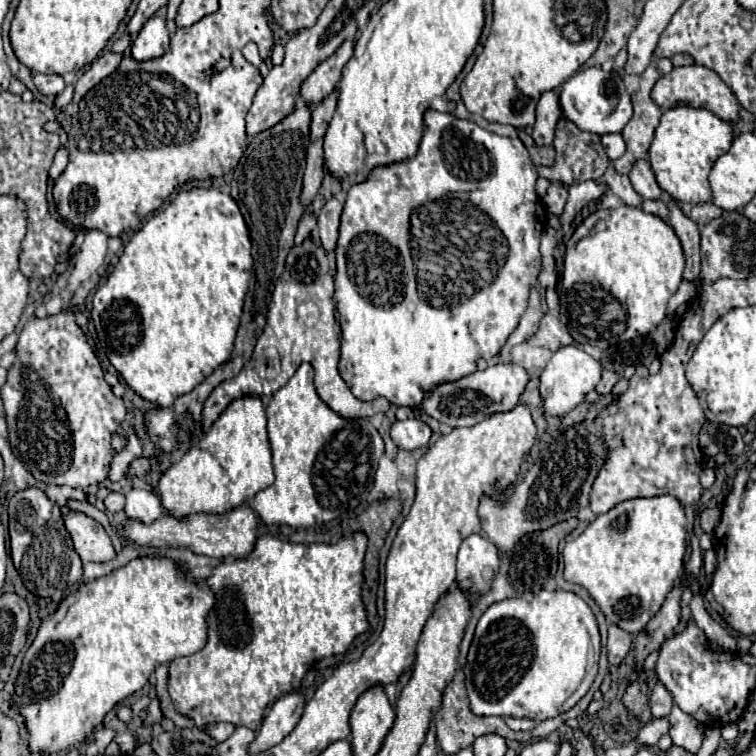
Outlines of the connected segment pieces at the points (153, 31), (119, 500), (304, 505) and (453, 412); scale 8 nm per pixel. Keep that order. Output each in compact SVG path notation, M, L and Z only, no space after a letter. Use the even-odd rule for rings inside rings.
M151 17L131 43L131 53L135 61L147 61L165 55L167 47L169 47L169 31L165 27L165 19Z
M109 493L103 503L105 503L105 507L107 507L111 513L117 513L117 511L124 509L125 497L121 495L121 493Z
M301 363L289 383L271 397L265 413L275 481L253 497L253 509L267 525L313 527L319 525L319 503L327 523L355 511L369 497L383 439L369 419L343 419L319 399L309 363Z
M497 363L485 371L475 371L455 383L439 385L435 393L423 401L423 411L449 427L469 427L481 423L487 419L487 415L493 415L497 411L511 411L511 407L519 403L519 397L523 395L527 383L529 373L523 367Z

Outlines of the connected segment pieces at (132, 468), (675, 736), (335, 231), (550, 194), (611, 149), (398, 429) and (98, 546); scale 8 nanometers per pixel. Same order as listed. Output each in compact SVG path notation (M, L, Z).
M135 459L131 465L129 465L129 473L133 473L133 475L143 475L143 473L147 473L149 471L149 465L153 463L155 459Z
M677 705L673 707L673 711L669 715L669 723L671 723L669 735L671 735L673 743L695 755L703 741L703 731L705 731L703 725L697 719L693 719L691 715L683 713Z
M331 199L323 205L319 217L317 217L317 227L321 235L321 245L327 253L335 251L337 245L337 235L339 235L339 219L343 213L343 203L337 199Z
M551 183L551 187L547 189L547 195L543 197L545 209L559 217L563 213L565 203L567 203L567 189L563 189L559 183Z
M613 133L613 135L603 135L603 149L607 151L607 157L613 161L613 159L619 159L619 155L623 155L625 151L625 141L621 137L621 133Z
M409 417L403 421L395 421L391 425L391 439L399 449L411 451L411 449L417 449L417 447L423 447L429 443L431 429L427 423L415 419L415 417Z
M85 513L65 515L65 527L71 533L75 551L83 563L107 563L115 559L115 549L107 531Z

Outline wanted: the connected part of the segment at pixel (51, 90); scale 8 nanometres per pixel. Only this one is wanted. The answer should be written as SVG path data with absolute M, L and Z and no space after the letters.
M35 73L33 75L33 83L39 89L41 95L57 95L65 89L65 81L61 75L43 75L43 73Z

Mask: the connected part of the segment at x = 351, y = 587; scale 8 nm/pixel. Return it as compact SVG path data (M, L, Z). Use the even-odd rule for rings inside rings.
M355 533L339 543L292 543L273 535L257 539L247 559L223 561L215 567L205 585L215 595L215 605L207 615L207 645L169 665L169 695L181 713L195 719L201 729L205 723L233 723L257 731L263 723L265 709L279 697L295 691L305 671L315 659L345 653L349 643L369 629L361 601L363 555L367 537Z

